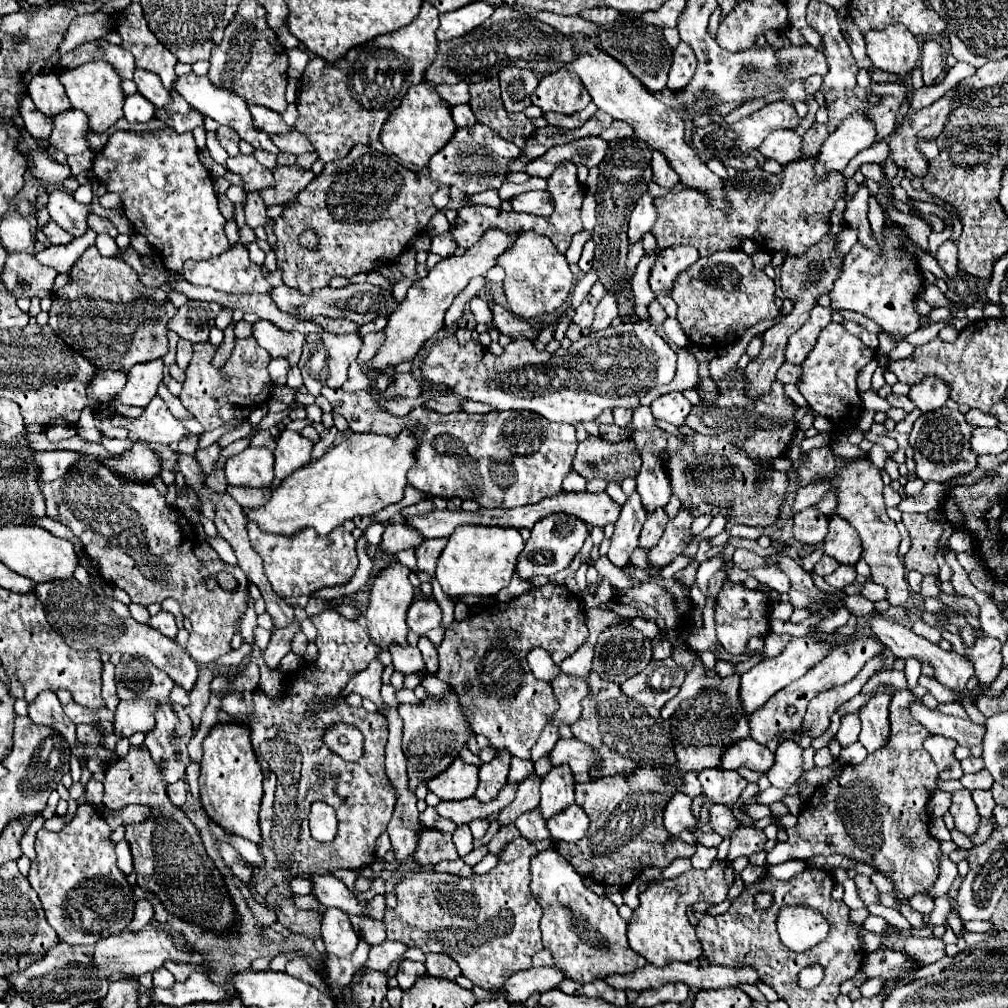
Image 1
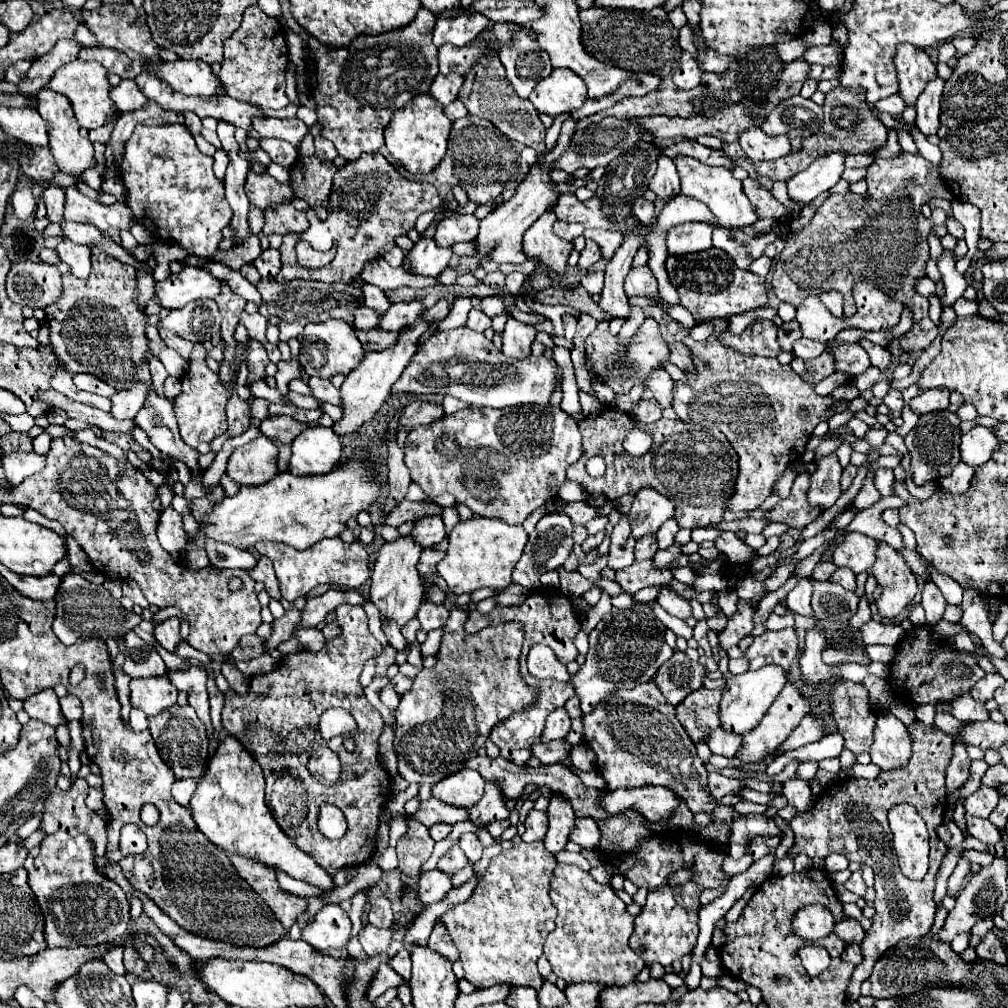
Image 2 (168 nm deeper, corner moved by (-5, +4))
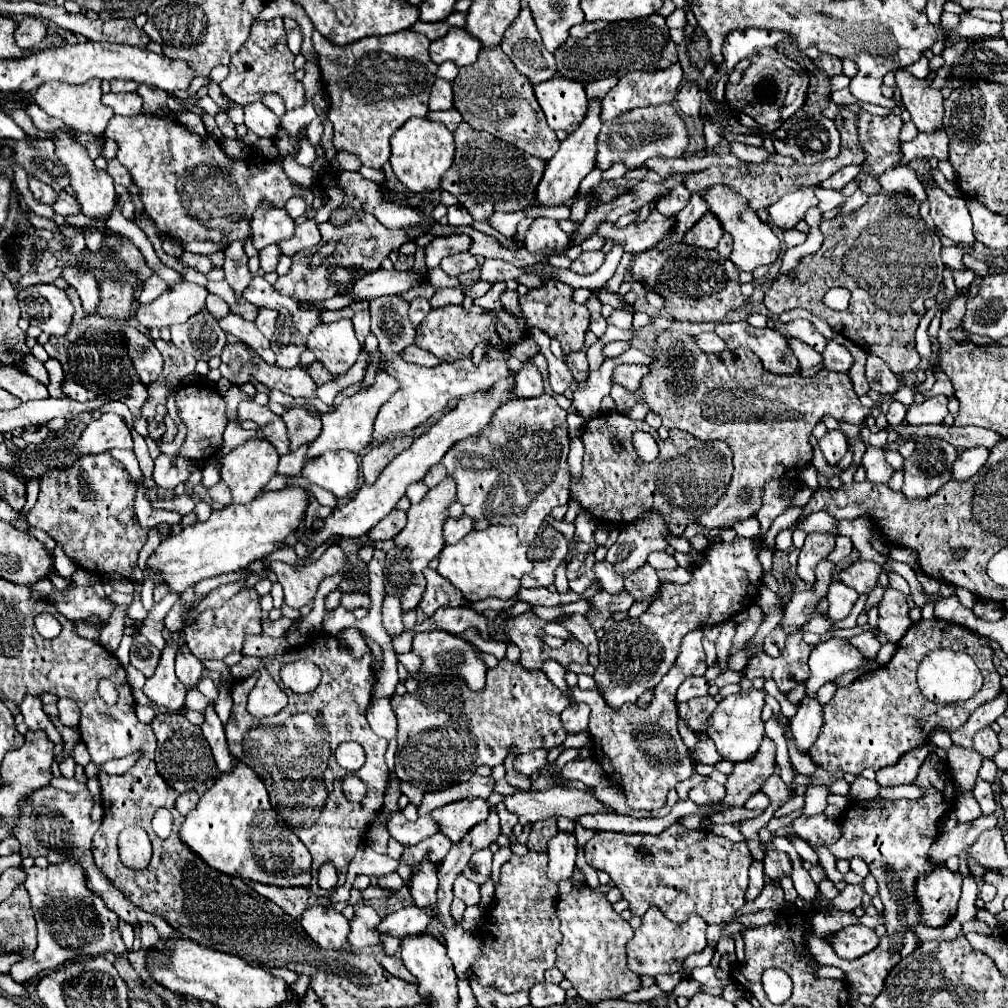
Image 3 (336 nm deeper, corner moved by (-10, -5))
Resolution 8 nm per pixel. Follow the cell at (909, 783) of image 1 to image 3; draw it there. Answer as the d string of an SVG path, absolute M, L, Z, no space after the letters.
M929 754L929 758L919 768L913 786L919 786L923 790L923 796L917 800L903 798L887 802L881 800L879 796L863 800L859 804L853 800L839 816L839 826L843 828L843 832L841 838L835 842L833 854L835 858L845 858L845 860L859 856L867 862L873 878L879 884L879 896L885 904L881 916L885 920L887 932L885 936L879 938L879 944L873 952L851 962L837 958L831 944L825 942L823 938L809 938L809 950L819 964L843 968L845 982L857 994L877 996L891 968L919 946L919 936L915 934L915 930L911 930L913 926L921 924L919 904L915 904L915 884L917 876L923 876L931 872L931 868L935 868L935 864L929 858L929 848L941 834L939 820L943 820L943 814L951 812L953 802L957 798L957 788L947 762L937 758L937 754Z

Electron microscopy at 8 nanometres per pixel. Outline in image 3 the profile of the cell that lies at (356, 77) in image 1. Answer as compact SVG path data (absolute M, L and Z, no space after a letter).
M313 32L313 48L319 58L323 88L327 94L327 118L333 124L333 146L355 154L363 166L381 168L391 154L389 138L413 116L427 116L431 84L437 80L437 64L429 58L429 40L419 32L369 36L347 46L335 46Z

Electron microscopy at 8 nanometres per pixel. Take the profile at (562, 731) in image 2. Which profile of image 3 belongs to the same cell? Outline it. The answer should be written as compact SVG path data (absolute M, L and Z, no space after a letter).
M573 704L569 708L563 710L561 714L561 722L567 734L579 734L587 728L589 722L589 706L587 704Z

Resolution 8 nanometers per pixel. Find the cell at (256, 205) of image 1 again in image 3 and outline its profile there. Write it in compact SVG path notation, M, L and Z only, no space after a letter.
M305 220L303 224L299 224L299 226L295 228L293 238L289 238L289 240L281 240L277 246L281 248L283 254L293 256L295 252L299 252L299 250L303 250L303 248L317 246L319 240L321 240L321 236L319 236L319 230L317 230L315 220Z

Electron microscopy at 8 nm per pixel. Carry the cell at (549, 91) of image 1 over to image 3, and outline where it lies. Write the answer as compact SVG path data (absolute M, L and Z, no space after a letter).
M555 76L535 86L535 96L545 112L547 124L553 130L567 130L571 124L581 124L587 112L585 86L577 80Z

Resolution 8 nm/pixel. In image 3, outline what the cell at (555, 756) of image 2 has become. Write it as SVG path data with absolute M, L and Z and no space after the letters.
M535 750L535 752L527 752L527 754L519 754L515 768L519 772L523 772L525 776L533 776L545 764L547 764L547 750Z

